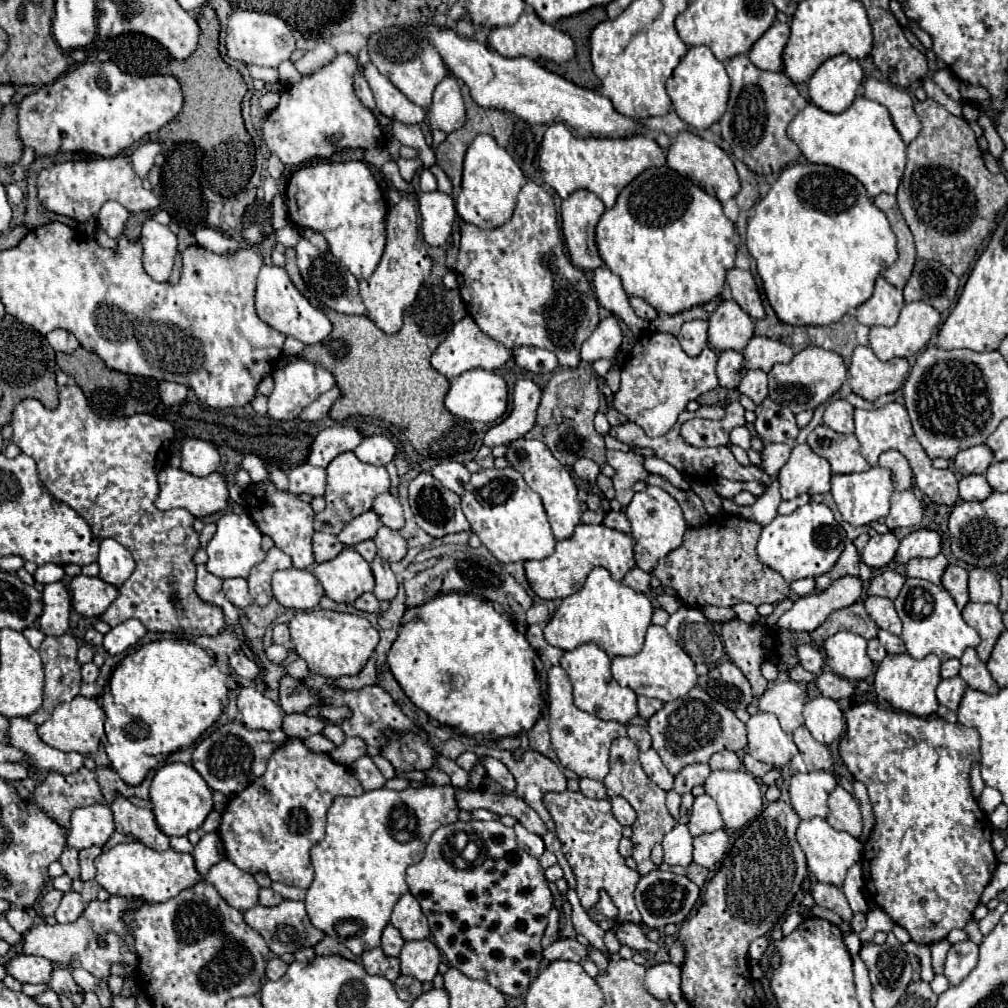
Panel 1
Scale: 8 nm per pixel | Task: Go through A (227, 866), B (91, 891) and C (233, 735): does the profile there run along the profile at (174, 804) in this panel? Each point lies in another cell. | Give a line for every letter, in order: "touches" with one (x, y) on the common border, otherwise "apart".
A: apart
B: apart
C: touches (201, 776)

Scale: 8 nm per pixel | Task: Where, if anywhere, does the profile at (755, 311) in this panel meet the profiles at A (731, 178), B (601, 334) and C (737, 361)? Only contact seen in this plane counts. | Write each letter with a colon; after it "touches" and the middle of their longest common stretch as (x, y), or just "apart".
A: apart
B: apart
C: apart

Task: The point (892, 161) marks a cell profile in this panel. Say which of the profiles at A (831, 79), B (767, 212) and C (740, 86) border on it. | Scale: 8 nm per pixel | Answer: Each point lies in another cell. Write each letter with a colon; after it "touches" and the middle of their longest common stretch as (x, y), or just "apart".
A: touches (834, 112)
B: touches (845, 172)
C: touches (789, 135)

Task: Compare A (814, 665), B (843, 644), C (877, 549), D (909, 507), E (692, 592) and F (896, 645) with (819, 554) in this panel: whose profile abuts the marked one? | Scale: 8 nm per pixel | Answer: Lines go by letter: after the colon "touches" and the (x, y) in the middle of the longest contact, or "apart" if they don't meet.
A: apart
B: apart
C: apart
D: apart
E: touches (766, 564)
F: apart

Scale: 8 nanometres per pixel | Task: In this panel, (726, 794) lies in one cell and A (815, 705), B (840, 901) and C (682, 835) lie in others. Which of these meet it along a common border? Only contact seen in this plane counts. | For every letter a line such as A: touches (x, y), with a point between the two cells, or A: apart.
A: apart
B: apart
C: apart

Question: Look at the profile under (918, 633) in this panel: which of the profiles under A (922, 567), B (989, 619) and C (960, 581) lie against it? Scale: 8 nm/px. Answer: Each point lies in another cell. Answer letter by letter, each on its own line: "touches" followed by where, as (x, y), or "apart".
A: touches (925, 580)
B: touches (971, 628)
C: touches (951, 596)

